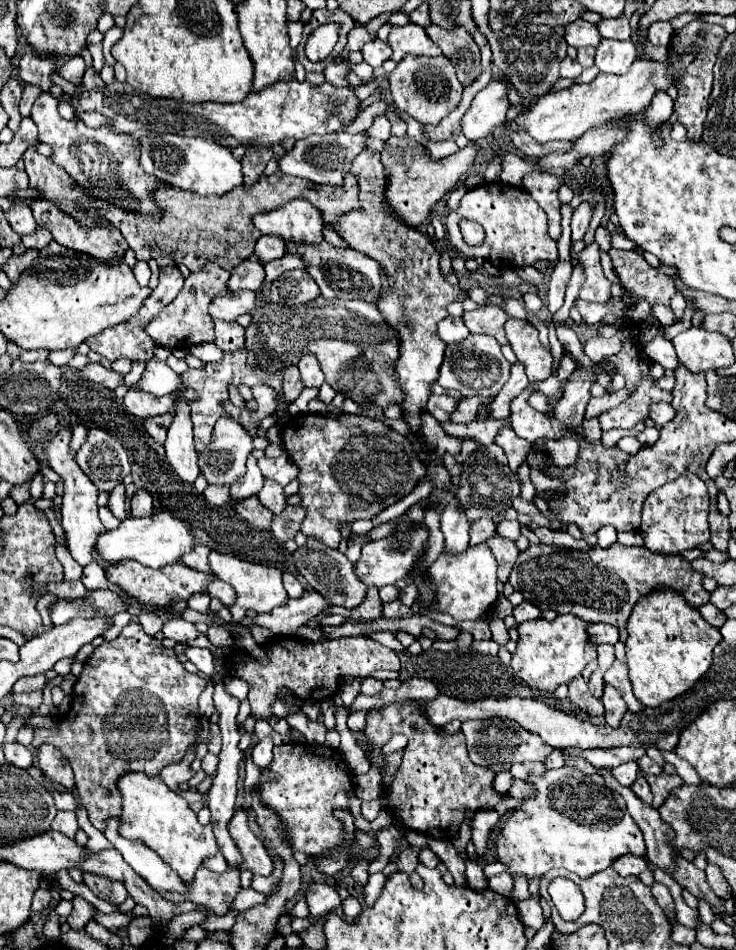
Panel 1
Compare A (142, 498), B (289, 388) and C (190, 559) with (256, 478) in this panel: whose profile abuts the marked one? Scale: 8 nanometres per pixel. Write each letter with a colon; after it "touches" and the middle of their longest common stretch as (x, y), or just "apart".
A: apart
B: apart
C: apart

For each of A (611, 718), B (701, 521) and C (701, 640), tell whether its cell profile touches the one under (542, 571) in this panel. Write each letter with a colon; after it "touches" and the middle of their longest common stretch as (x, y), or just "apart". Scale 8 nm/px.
A: apart
B: touches (660, 552)
C: touches (654, 592)

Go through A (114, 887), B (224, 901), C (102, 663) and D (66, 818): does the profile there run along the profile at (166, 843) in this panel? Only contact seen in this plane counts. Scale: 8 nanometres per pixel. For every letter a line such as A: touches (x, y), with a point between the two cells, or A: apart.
A: apart
B: touches (194, 874)
C: touches (123, 774)
D: apart

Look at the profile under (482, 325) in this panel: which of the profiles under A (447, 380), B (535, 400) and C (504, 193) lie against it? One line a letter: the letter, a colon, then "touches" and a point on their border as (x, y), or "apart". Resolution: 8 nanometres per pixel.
A: touches (488, 335)
B: apart
C: apart

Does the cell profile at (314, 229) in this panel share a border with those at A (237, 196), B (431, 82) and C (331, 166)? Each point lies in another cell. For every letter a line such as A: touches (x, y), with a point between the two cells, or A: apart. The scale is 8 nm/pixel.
A: touches (286, 202)
B: apart
C: apart

